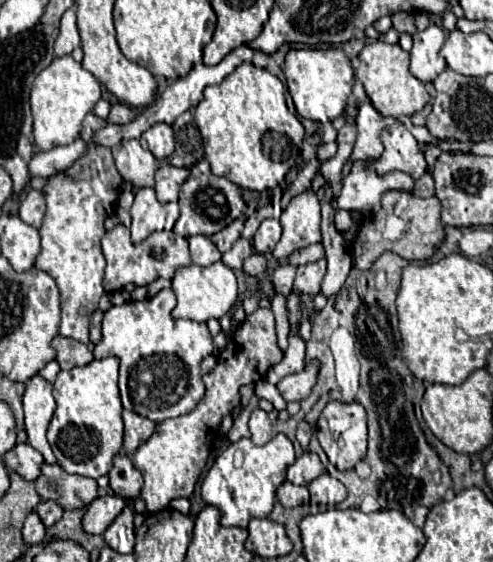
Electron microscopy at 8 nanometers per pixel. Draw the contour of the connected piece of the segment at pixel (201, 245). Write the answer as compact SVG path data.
M192 236L190 238L190 256L192 264L198 266L212 266L222 258L222 252L214 246L214 242L208 236Z

